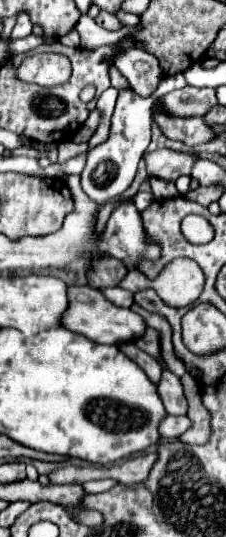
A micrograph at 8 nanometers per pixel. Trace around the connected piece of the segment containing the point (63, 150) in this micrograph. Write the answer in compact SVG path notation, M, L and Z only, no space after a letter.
M62 141L58 143L58 163L68 161L70 157L82 155L88 151L88 143L72 143L72 141Z

